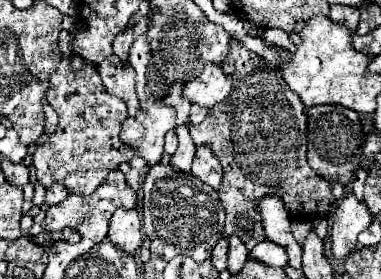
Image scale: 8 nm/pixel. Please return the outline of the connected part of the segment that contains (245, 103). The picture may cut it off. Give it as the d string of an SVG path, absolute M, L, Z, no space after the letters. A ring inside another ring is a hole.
M236 40L230 42L230 54L222 68L224 74L232 74L232 92L222 104L208 112L202 124L190 126L190 136L196 146L208 146L224 170L218 188L218 196L226 210L222 234L230 238L232 234L242 232L242 242L248 242L248 248L254 248L266 238L260 214L256 214L256 202L260 202L264 194L276 194L276 190L280 190L280 194L284 194L284 208L294 220L328 216L336 206L336 198L330 182L320 178L308 166L308 112L284 82L280 68L254 56L254 52L246 50ZM236 218L252 218L254 230L240 230Z

